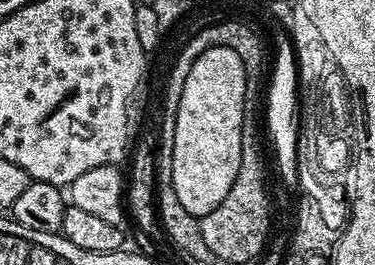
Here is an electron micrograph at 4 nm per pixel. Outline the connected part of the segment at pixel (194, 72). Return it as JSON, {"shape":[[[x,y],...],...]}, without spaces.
{"shape":[[[207,48],[187,72],[183,96],[179,96],[179,112],[175,116],[171,176],[179,204],[198,219],[219,208],[227,192],[233,190],[235,176],[239,176],[246,89],[243,60],[239,60],[239,52],[231,48]]]}

